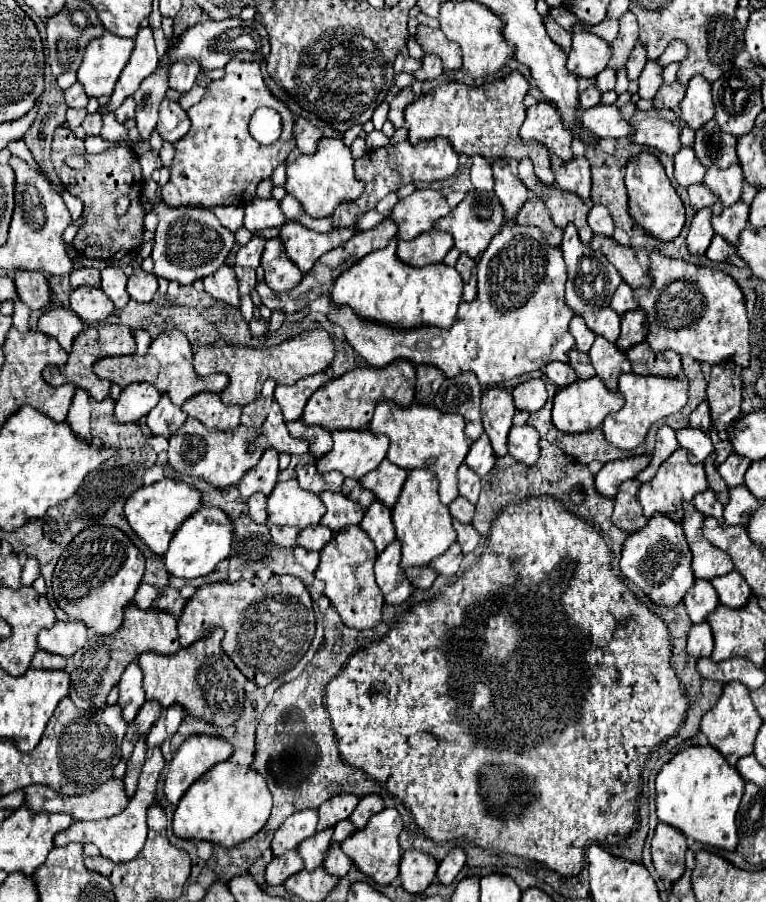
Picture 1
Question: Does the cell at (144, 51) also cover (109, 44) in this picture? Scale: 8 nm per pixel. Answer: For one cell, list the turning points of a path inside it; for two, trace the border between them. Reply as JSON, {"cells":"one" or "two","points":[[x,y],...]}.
{"cells":"two","points":[[110,98],[124,67],[126,67],[130,60],[133,48],[135,47],[134,40]]}

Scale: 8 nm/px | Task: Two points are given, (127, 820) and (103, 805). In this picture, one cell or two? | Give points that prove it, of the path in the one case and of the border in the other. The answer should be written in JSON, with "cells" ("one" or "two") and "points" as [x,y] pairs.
{"cells":"two","points":[[73,820],[97,821],[100,819],[113,817],[114,815],[120,814],[122,811],[124,811],[124,809],[128,806],[129,798]]}

